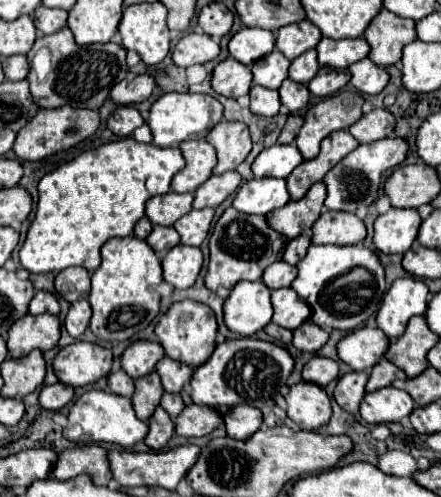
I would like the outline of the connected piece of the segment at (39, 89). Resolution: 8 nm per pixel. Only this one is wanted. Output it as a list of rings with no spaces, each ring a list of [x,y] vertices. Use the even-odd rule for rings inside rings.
[[[62,27],[60,31],[52,35],[42,35],[36,39],[34,49],[28,53],[28,61],[32,55],[40,49],[46,47],[52,53],[52,71],[44,81],[36,79],[36,73],[28,73],[28,83],[30,83],[30,95],[42,109],[54,109],[62,105],[78,107],[78,109],[100,109],[102,103],[106,101],[110,89],[120,83],[126,73],[126,51],[120,47],[120,43],[94,43],[94,45],[78,45],[74,41],[74,35],[68,27]]]

